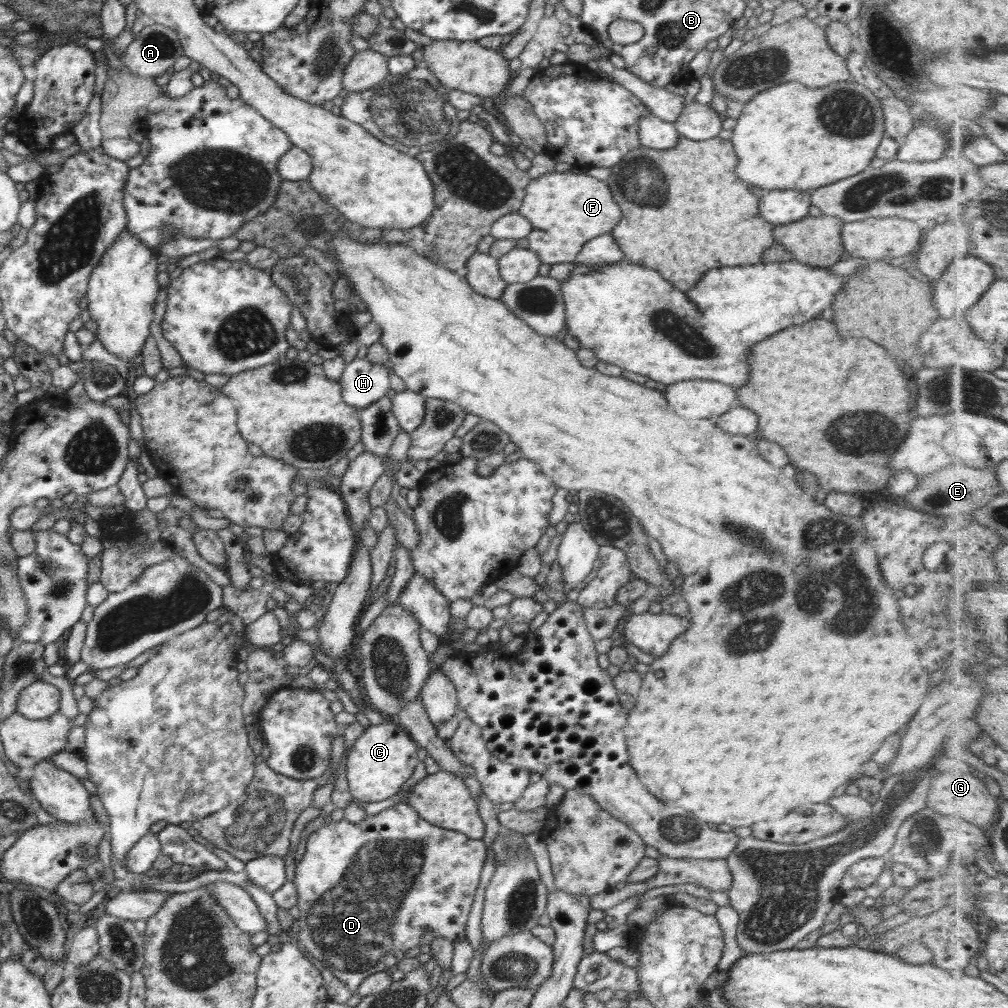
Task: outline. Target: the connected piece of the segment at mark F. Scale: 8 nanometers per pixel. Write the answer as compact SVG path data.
M551 172L531 180L526 186L526 198L517 210L536 229L528 236L528 249L538 255L543 264L576 264L576 256L585 242L610 233L622 216L607 182L587 173Z

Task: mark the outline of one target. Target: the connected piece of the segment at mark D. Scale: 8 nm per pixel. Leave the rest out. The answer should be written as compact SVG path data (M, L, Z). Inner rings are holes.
M405 800L380 813L366 815L366 818L358 824L350 823L343 818L338 822L332 820L328 825L322 825L308 836L306 851L295 870L293 882L297 887L297 906L301 912L298 933L300 944L303 944L316 960L320 960L338 980L342 981L352 994L357 994L359 986L366 977L380 971L390 970L390 966L394 966L402 959L407 950L414 950L416 946L426 950L429 942L436 937L452 942L466 939L467 918L474 902L474 893L480 886L480 874L482 874L481 870L487 857L487 848L488 846L482 839L468 838L458 831L434 826L433 823L424 820Z

